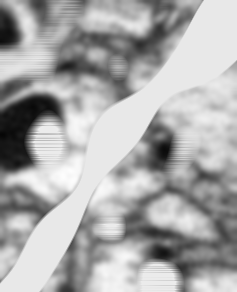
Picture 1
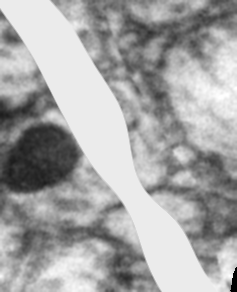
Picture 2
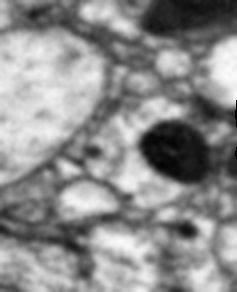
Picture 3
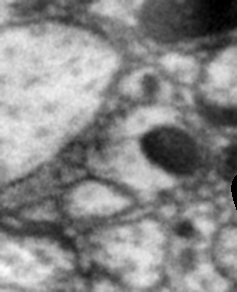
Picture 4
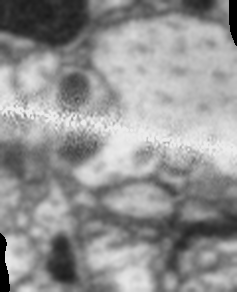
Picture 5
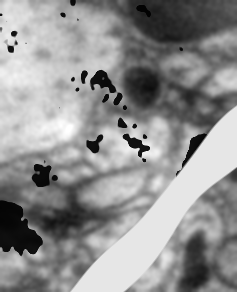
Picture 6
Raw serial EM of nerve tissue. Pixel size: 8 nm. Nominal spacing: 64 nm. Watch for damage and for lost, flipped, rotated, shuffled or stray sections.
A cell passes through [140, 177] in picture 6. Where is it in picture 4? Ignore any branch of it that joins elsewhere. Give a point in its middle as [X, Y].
[89, 199]

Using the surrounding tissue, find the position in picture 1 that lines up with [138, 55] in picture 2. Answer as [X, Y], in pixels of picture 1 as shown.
[83, 57]

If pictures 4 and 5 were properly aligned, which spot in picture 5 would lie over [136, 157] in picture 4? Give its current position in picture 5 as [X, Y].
[112, 157]

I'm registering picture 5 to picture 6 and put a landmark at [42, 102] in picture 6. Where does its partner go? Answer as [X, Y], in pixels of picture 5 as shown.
[175, 108]

